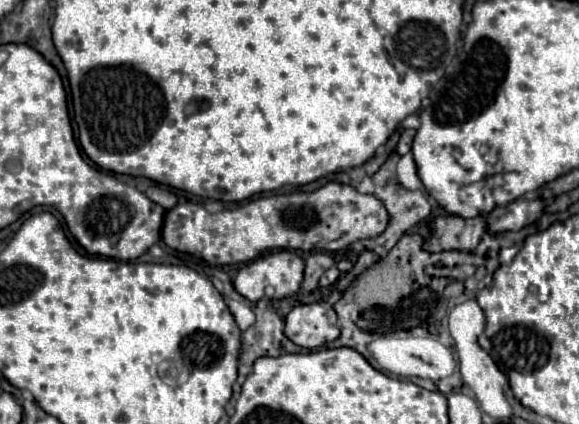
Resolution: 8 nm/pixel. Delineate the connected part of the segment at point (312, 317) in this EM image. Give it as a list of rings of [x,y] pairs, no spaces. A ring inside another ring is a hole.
[[[324,301],[295,306],[285,318],[285,336],[297,346],[319,348],[339,336],[337,314]]]

